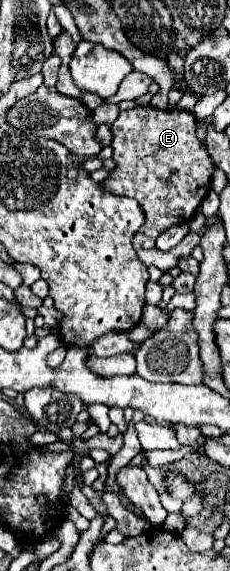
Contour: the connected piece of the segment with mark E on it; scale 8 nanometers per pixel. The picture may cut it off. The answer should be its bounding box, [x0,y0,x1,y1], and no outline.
[99,106,213,248]

